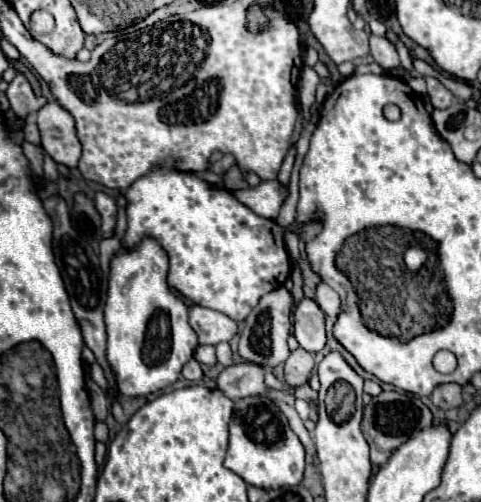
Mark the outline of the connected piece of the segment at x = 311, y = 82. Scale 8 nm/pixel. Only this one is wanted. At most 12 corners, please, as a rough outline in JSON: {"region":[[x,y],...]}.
{"region":[[313,68],[301,70],[299,102],[305,120],[311,116],[311,104],[315,102],[315,88],[321,78]]}

